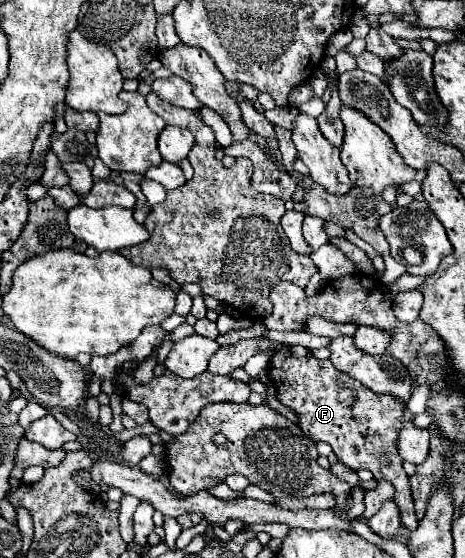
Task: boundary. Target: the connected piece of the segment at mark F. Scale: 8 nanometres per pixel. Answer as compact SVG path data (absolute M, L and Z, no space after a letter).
M248 339L230 347L220 347L212 355L208 371L212 375L228 375L230 371L242 367L250 359L250 355L266 349L274 351L270 357L268 375L278 391L278 401L296 413L300 429L310 435L310 439L328 443L334 449L338 461L346 467L354 471L368 469L374 473L374 479L390 481L396 487L394 501L400 509L400 523L408 531L414 531L418 527L418 519L414 515L408 475L402 469L402 459L398 457L396 449L402 405L390 395L378 395L368 391L356 379L340 373L332 365L332 361L316 359L302 345L280 345L268 339Z

